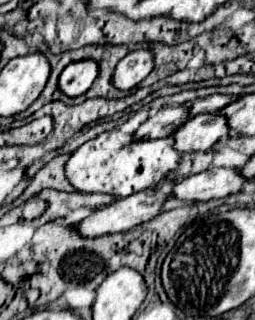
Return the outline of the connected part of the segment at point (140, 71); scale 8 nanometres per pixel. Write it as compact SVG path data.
M140 48L124 56L114 72L112 84L120 90L132 90L154 70L154 54L148 48Z

